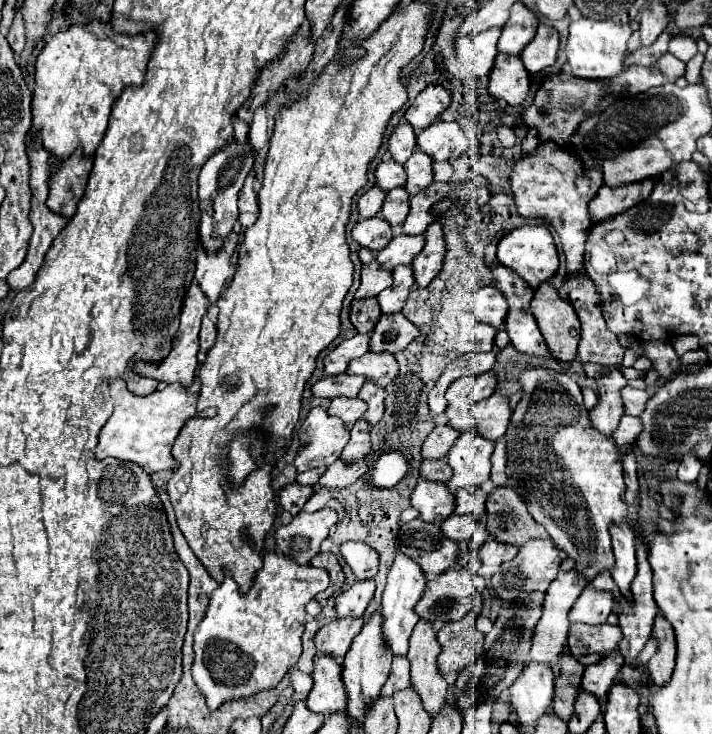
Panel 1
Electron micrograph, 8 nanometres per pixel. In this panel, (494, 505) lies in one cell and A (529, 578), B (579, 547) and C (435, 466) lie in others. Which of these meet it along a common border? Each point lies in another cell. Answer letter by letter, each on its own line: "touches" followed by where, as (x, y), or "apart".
A: touches (533, 538)
B: touches (527, 509)
C: apart

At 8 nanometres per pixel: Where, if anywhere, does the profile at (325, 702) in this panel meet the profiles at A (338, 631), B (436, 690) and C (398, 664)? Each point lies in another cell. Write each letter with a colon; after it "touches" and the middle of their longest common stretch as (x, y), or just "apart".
A: touches (331, 655)
B: apart
C: apart

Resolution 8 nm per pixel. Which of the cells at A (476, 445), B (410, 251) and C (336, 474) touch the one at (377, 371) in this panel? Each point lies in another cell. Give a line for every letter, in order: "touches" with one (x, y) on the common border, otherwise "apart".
A: apart
B: apart
C: apart

